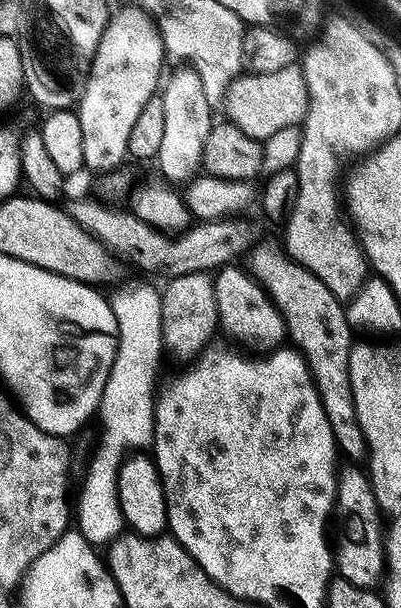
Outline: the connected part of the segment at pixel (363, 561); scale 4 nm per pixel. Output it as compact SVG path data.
M340 467L339 481L335 487L333 520L339 523L339 545L333 548L333 568L338 579L353 582L353 586L358 588L374 589L385 576L385 521L373 494L371 477L362 467Z

